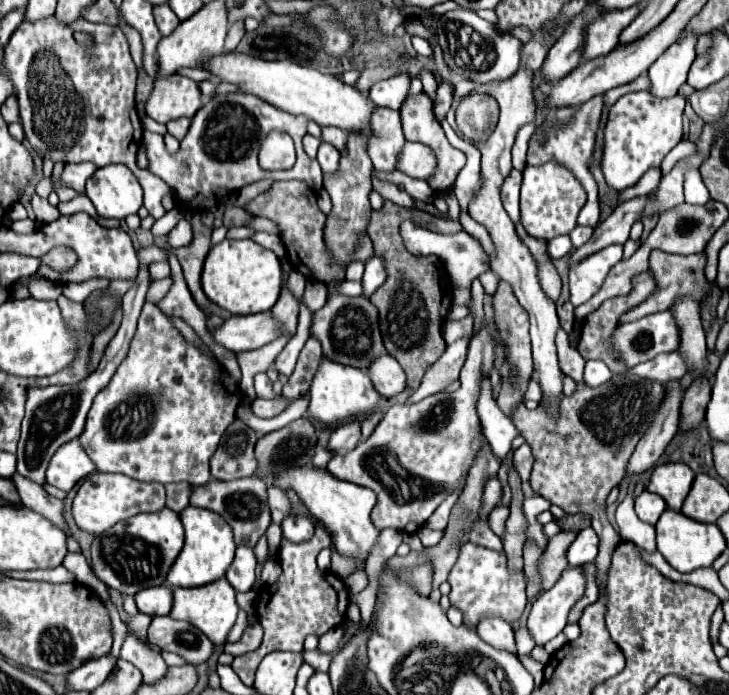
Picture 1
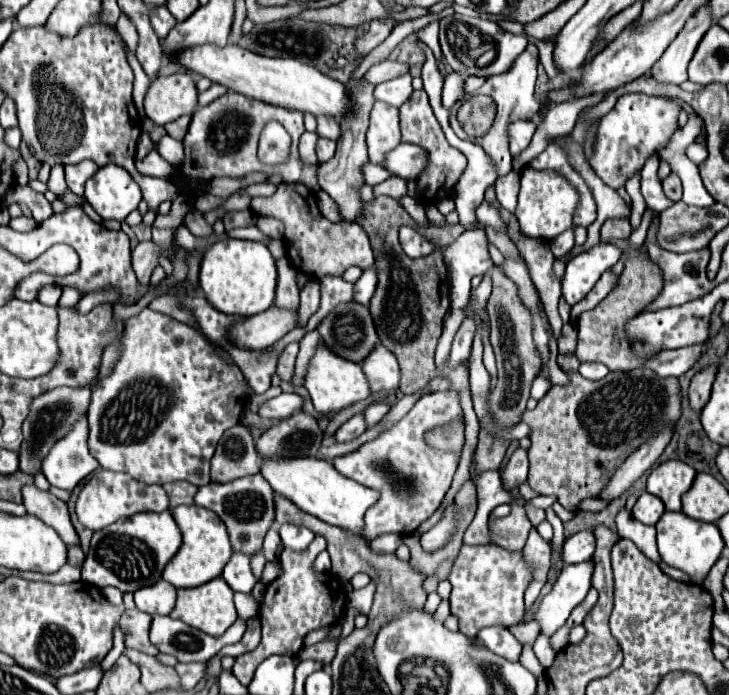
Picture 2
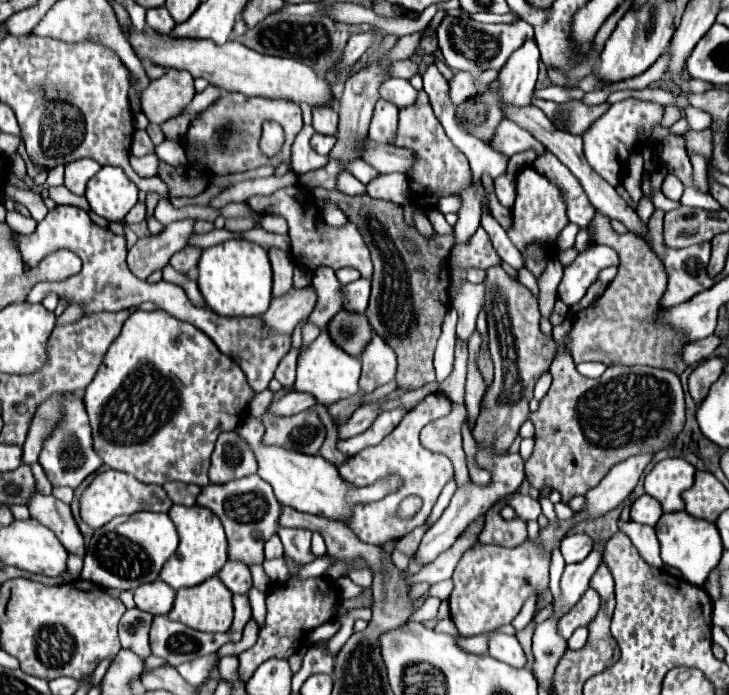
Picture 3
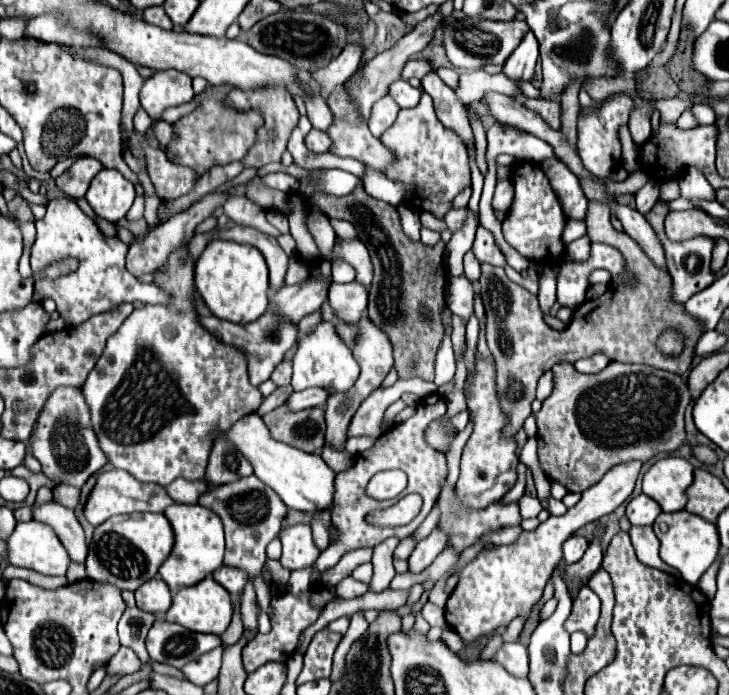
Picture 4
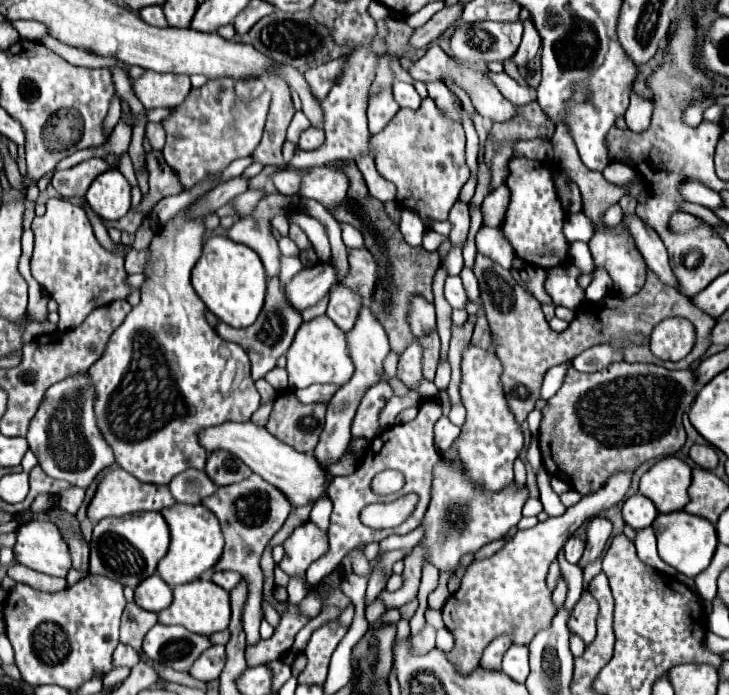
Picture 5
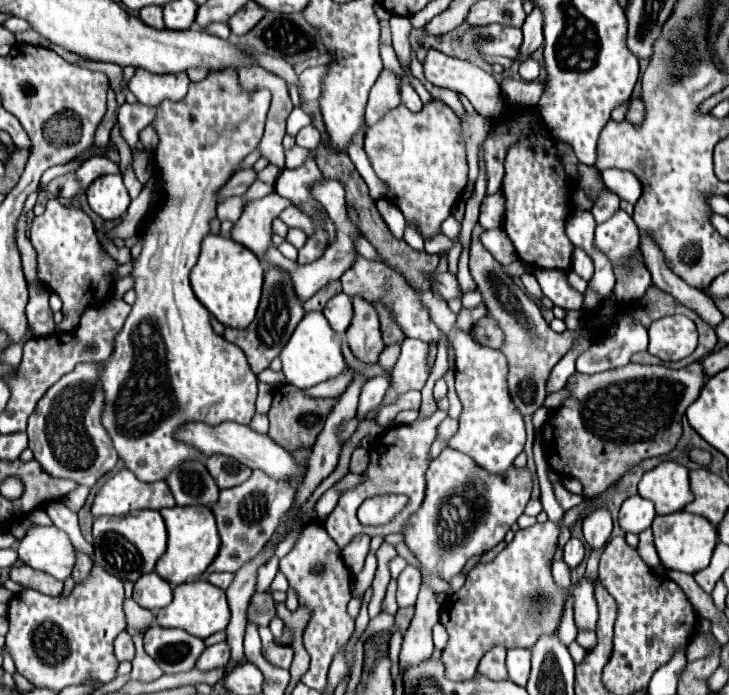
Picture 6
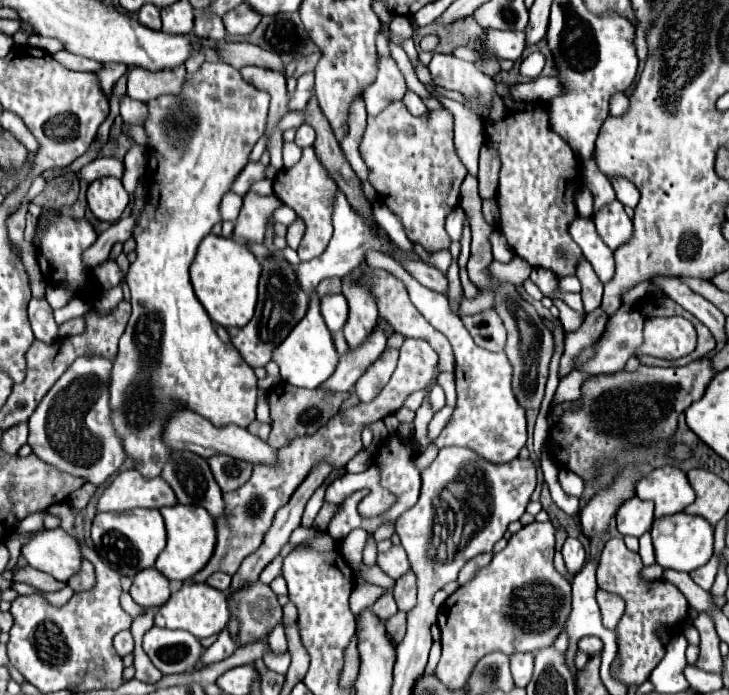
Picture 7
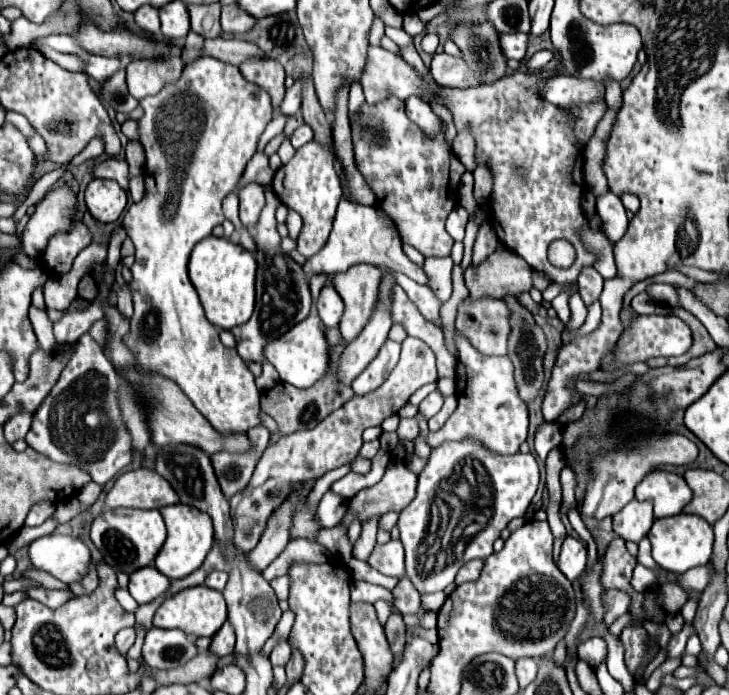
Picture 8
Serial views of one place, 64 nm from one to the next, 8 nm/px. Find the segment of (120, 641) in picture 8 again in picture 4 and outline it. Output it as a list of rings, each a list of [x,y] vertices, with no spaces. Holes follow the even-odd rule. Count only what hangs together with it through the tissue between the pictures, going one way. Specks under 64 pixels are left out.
[[[120,648],[106,666],[108,676],[126,676],[126,674],[138,672],[140,668],[142,668],[142,662],[132,648]]]

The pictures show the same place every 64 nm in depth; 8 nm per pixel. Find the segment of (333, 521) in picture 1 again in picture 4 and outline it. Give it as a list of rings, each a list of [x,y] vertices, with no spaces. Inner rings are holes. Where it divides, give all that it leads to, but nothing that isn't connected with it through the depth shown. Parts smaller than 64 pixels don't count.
[[[248,414],[242,420],[238,420],[226,432],[226,436],[252,462],[254,474],[264,484],[268,484],[288,508],[294,508],[300,512],[320,512],[320,510],[330,510],[334,506],[336,472],[318,454],[300,452],[292,446],[272,440],[266,424],[262,422],[258,414]],[[400,470],[378,472],[366,486],[366,496],[370,498],[396,498],[406,488],[406,474]]]

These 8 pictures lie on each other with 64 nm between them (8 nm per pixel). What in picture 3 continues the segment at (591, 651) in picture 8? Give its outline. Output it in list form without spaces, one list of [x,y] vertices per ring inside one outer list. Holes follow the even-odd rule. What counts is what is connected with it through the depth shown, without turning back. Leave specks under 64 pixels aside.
[[[588,590],[588,592],[584,594],[584,598],[570,610],[570,614],[566,614],[566,616],[562,618],[562,622],[558,624],[560,636],[564,636],[564,638],[568,640],[578,626],[588,626],[588,622],[596,616],[598,608],[600,608],[598,592],[596,592],[596,590]]]

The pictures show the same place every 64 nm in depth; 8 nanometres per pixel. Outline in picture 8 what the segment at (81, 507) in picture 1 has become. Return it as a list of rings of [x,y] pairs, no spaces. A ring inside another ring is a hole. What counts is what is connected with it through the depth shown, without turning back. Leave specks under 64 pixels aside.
[[[146,468],[120,474],[104,500],[106,510],[162,508],[170,504],[178,504],[178,496],[168,484],[168,480]]]

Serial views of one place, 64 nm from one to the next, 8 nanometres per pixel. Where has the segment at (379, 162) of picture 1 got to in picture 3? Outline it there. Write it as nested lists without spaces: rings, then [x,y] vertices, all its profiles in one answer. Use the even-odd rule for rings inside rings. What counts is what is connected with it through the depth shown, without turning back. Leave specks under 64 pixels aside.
[[[378,100],[368,138],[378,144],[392,144],[392,138],[396,138],[396,126],[398,126],[398,108],[386,100]]]

